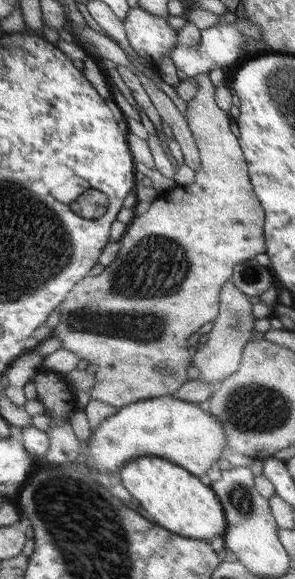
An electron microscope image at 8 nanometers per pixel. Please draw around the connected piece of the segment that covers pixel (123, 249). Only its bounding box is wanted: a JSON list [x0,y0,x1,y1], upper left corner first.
[51,73,265,409]

